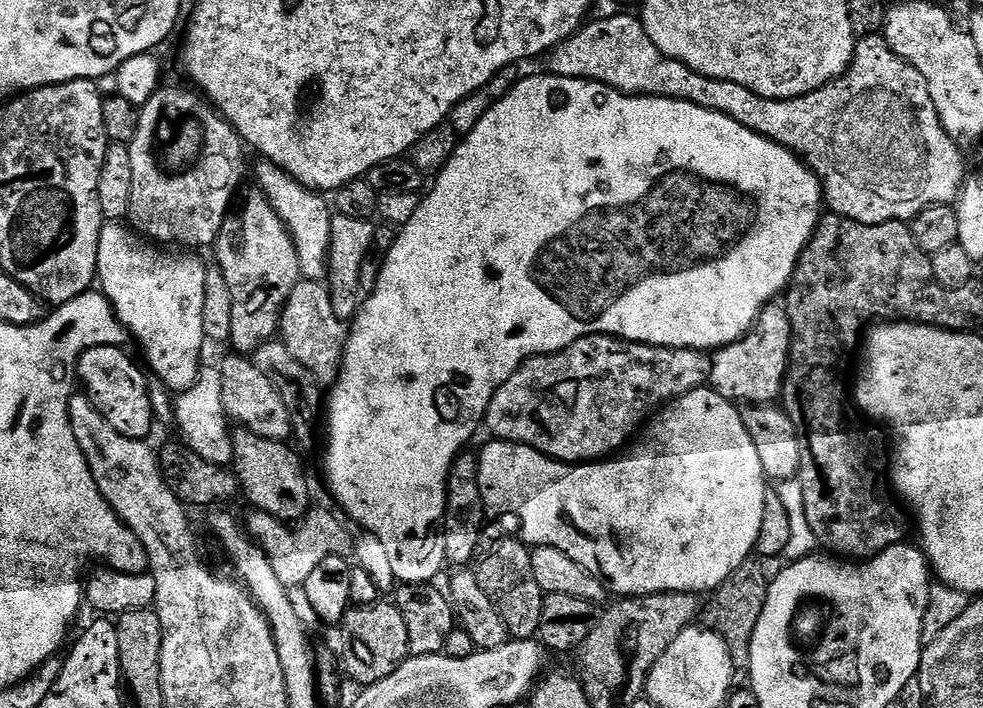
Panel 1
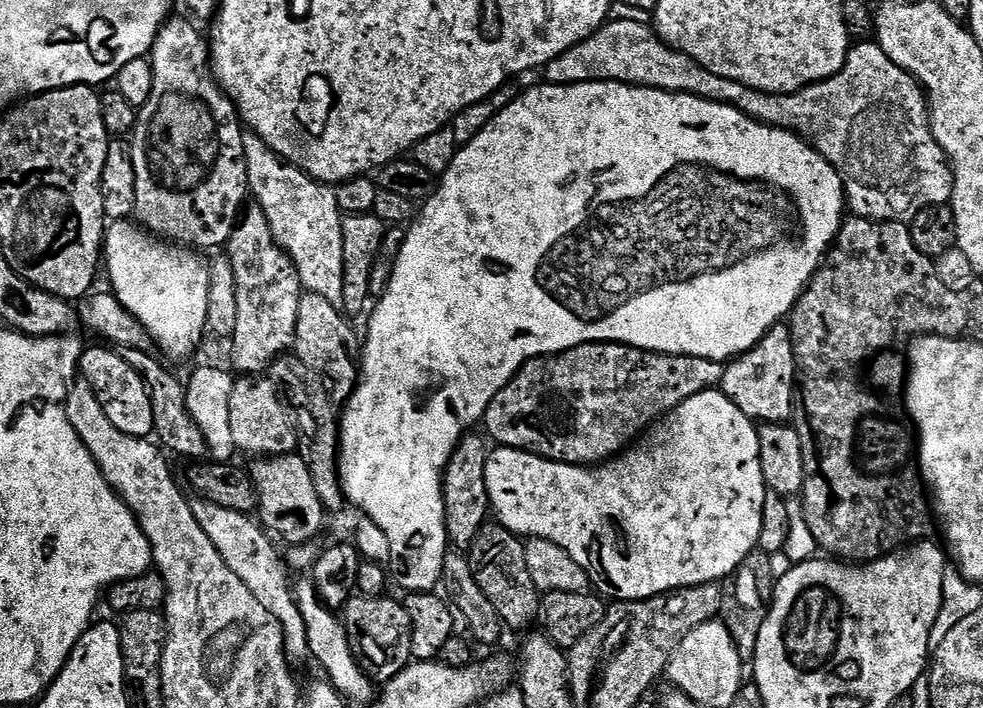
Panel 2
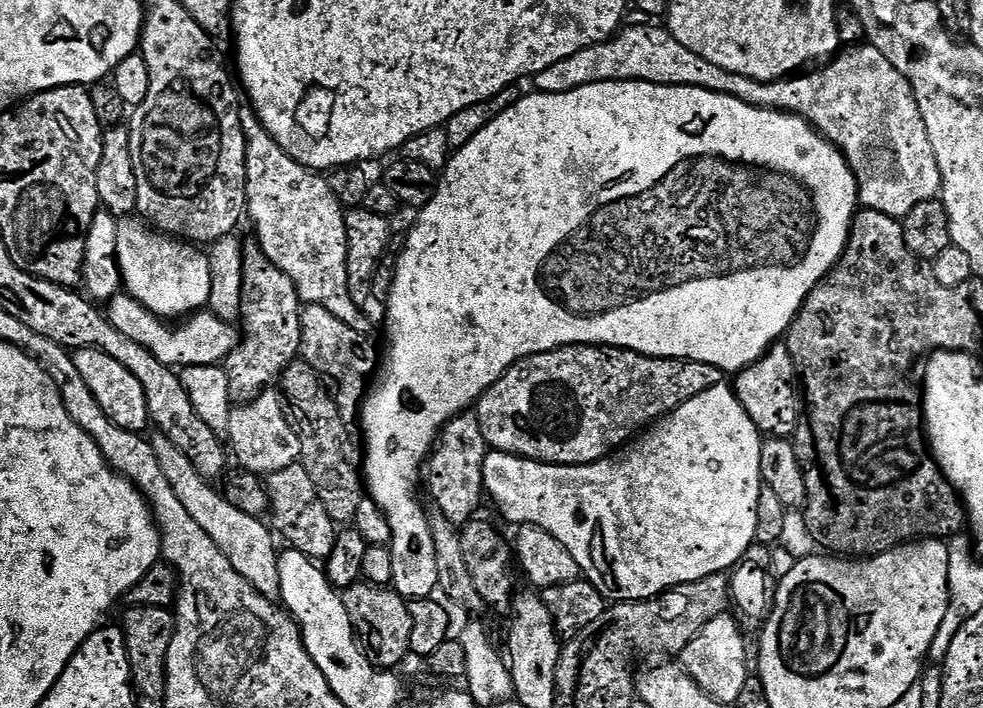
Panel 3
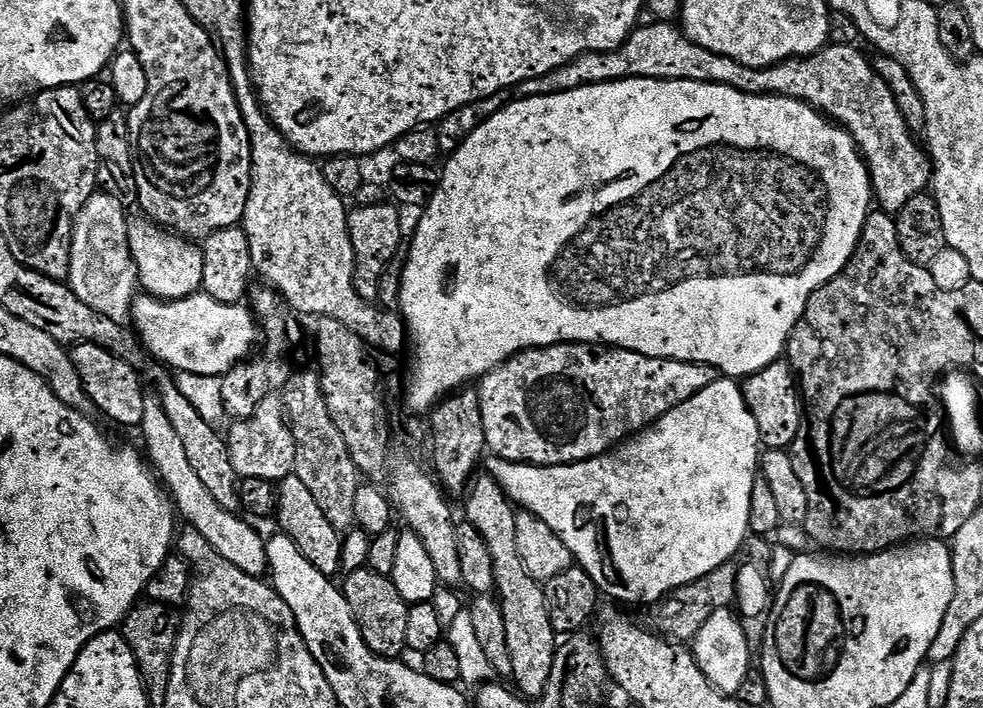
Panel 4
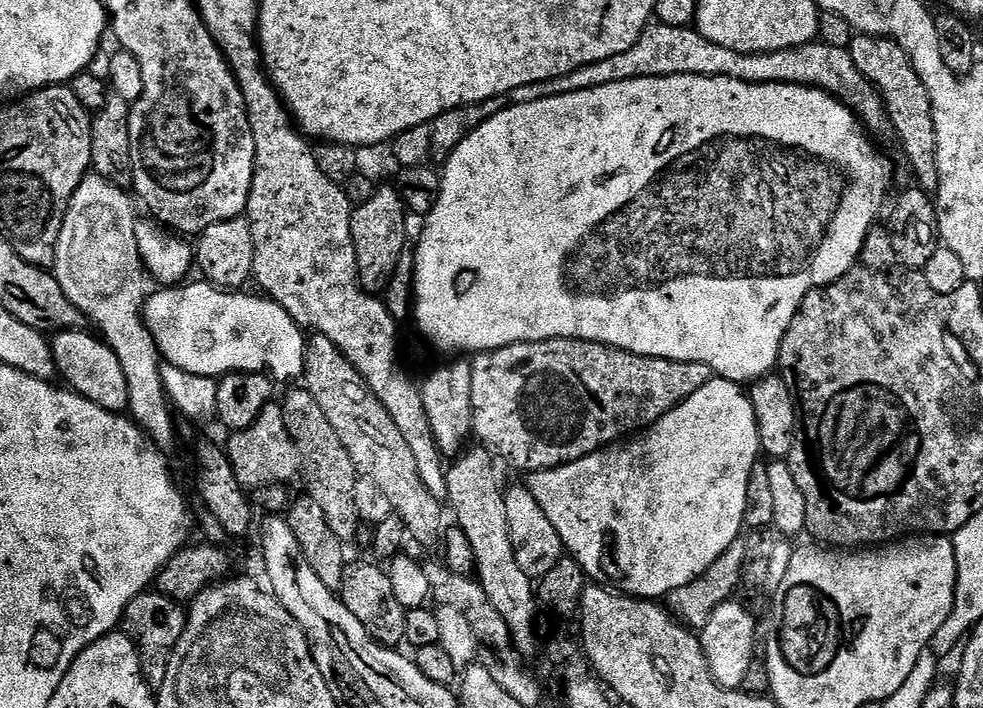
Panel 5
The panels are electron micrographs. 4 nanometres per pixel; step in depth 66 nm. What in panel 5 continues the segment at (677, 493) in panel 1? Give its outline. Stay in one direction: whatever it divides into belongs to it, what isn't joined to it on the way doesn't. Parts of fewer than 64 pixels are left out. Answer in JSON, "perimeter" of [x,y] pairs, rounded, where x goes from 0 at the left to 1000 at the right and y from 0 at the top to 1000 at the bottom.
{"perimeter":[[[725,534],[722,540],[718,540],[718,545],[714,545],[714,551],[710,551],[710,556],[702,556],[702,562],[698,562],[693,571],[686,573],[686,579],[679,582],[672,593],[667,595],[654,613],[647,613],[644,621],[636,620],[634,624],[624,624],[617,633],[601,638],[600,643],[593,644],[591,650],[585,650],[583,655],[574,655],[570,661],[557,661],[554,667],[542,667],[536,674],[537,694],[547,709],[547,715],[551,715],[551,720],[555,720],[555,732],[560,732],[560,737],[564,737],[564,749],[568,749],[577,784],[590,795],[594,812],[599,821],[613,822],[632,839],[656,847],[675,845],[680,838],[698,828],[698,822],[702,822],[718,805],[722,805],[722,799],[726,799],[726,794],[730,794],[730,788],[734,788],[738,777],[747,764],[754,761],[753,746],[758,744],[759,686],[763,681],[765,660],[771,653],[775,634],[764,558],[758,549],[756,554],[753,548],[756,547],[750,538]]]}

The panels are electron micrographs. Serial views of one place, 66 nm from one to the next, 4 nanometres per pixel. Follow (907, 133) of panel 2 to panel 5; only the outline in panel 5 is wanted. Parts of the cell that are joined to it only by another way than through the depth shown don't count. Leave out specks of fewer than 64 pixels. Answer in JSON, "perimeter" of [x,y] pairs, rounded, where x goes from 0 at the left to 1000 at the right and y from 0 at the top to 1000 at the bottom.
{"perimeter":[[[670,31],[656,40],[649,59],[645,59],[645,65],[637,71],[637,76],[612,82],[612,88],[597,90],[563,113],[527,121],[517,131],[515,141],[518,148],[547,144],[551,138],[600,127],[616,121],[621,116],[662,107],[742,107],[744,113],[754,113],[760,119],[821,119],[823,124],[835,124],[836,129],[844,130],[858,141],[880,182],[888,184],[887,181],[895,181],[898,175],[900,179],[904,174],[899,140],[892,130],[891,120],[886,119],[876,105],[873,93],[869,93],[864,69],[827,59],[786,73],[752,73],[742,71],[740,65],[730,65],[730,59],[722,59],[722,54],[714,54],[714,48],[709,45],[707,38],[691,40]]]}

